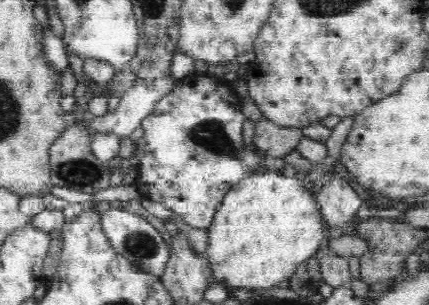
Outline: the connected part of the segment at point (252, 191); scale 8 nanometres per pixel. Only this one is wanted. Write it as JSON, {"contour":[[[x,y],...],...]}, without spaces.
{"contour":[[[259,170],[243,177],[224,195],[208,234],[207,259],[217,282],[236,289],[269,289],[292,277],[303,261],[314,257],[323,242],[324,223],[317,198],[312,196],[303,177],[284,177],[281,173]]]}

